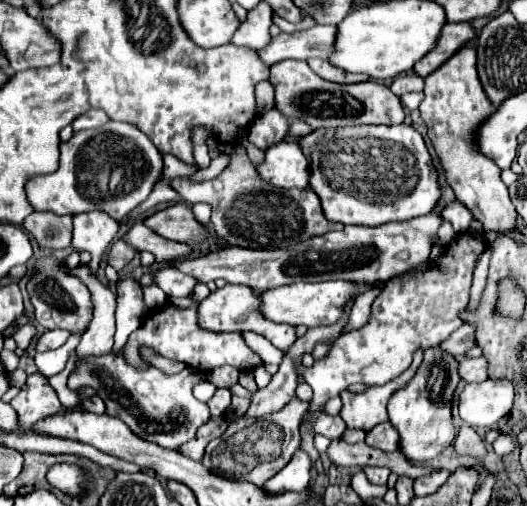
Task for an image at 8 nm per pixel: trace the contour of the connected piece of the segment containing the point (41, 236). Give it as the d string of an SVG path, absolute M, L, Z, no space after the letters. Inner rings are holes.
M33 212L25 218L23 226L43 248L67 248L71 242L71 216Z

